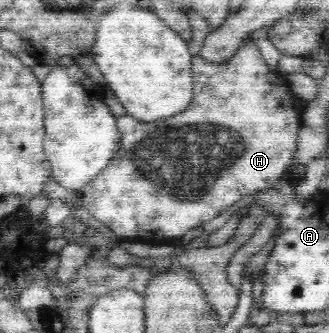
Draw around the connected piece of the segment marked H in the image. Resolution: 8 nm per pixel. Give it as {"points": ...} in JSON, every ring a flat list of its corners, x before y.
{"points":[[245,39,236,50,236,54,228,62,222,64,206,62,200,56,193,57,191,70,194,76,194,91,191,103,182,112,154,122,140,121,128,114,117,117,117,131,119,132,120,141,115,155,109,165,92,182,88,182,86,186,83,186,78,191,81,206,88,210,92,217,103,225,103,228,108,228,109,232,114,233,116,237,120,237,123,240,138,238,138,240,142,240,142,243,152,243,158,242,160,236,162,238,182,237,190,230,202,227,204,223,208,223,220,216,230,206,240,202,244,196,248,196,248,194,254,195,260,190,272,188,279,179,283,178,283,173,291,164,290,160,296,150,297,138,301,129,300,115,305,103,291,94,281,75,268,69,268,65,266,65,266,61,264,61,264,57,262,57,260,49,258,49,258,45,253,39]]}

